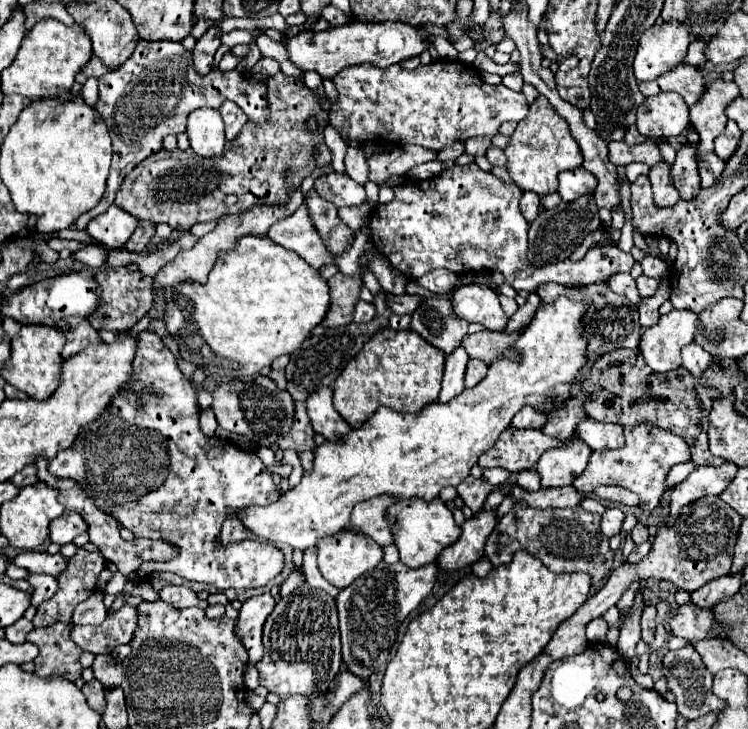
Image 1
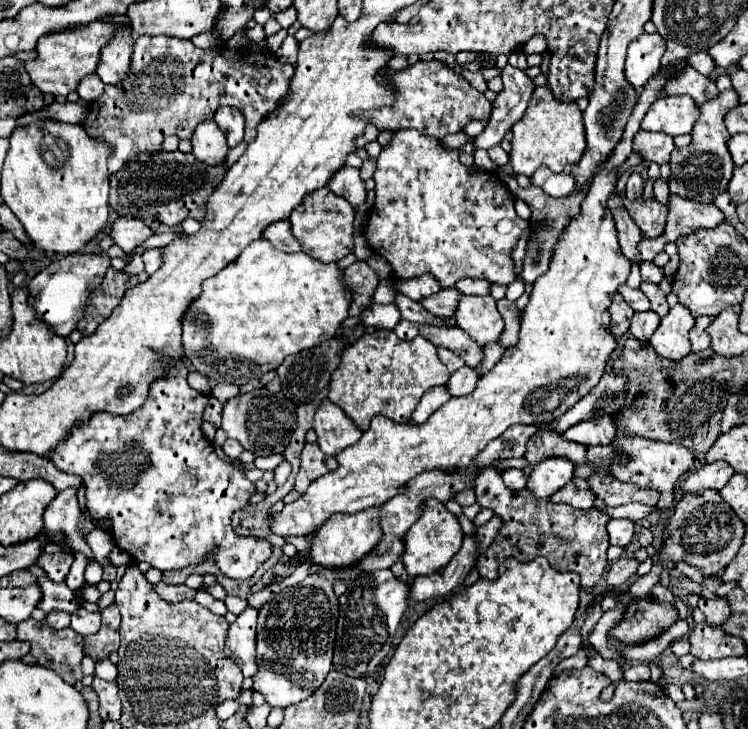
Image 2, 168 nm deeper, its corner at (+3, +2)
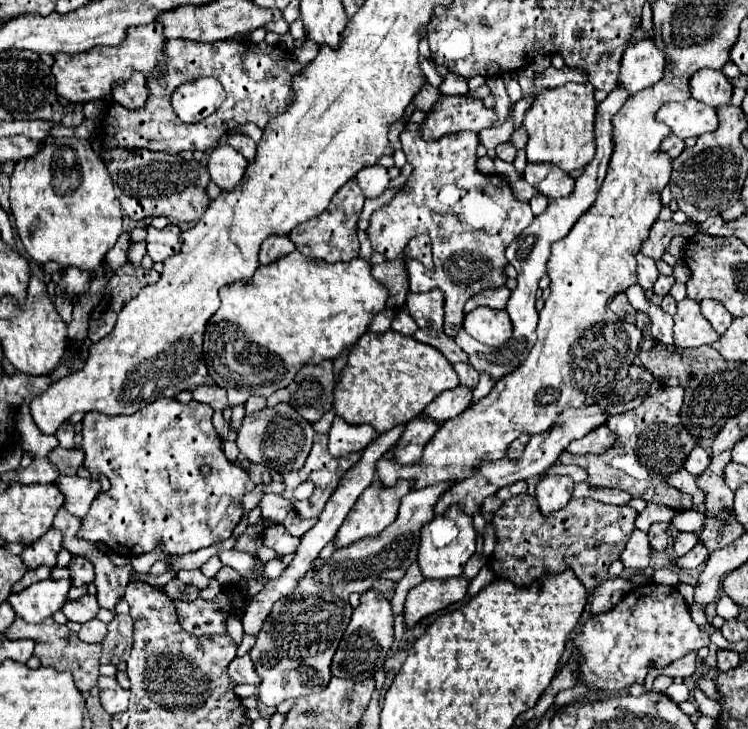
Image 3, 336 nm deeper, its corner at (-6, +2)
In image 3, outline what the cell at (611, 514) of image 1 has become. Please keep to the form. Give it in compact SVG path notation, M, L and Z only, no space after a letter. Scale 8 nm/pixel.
M634 529L626 549L620 555L620 561L628 569L644 571L648 567L648 561L650 561L650 543L648 543L646 533L642 533L640 529Z

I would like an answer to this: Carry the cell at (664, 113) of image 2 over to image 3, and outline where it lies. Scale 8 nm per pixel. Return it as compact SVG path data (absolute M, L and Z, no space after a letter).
M688 99L684 103L668 103L658 111L656 119L666 123L680 139L700 137L718 129L716 109L696 99Z

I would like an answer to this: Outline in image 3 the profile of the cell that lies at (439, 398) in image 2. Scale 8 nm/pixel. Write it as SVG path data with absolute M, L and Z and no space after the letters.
M412 419L412 423L406 425L406 431L402 433L396 451L394 451L394 463L398 465L410 465L420 461L422 451L426 443L432 439L438 425L432 419Z

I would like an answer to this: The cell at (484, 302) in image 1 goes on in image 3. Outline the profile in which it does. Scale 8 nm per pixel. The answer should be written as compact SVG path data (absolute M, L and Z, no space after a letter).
M478 307L464 317L464 329L476 341L498 347L512 337L512 321L508 319L506 311Z

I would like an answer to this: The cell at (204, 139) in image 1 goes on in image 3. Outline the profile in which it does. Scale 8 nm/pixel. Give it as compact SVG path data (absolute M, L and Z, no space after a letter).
M230 145L218 147L208 161L210 177L220 187L220 191L232 191L240 183L246 167L248 161Z

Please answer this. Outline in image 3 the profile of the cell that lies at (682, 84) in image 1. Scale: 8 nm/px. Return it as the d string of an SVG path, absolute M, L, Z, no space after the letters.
M700 69L690 79L690 93L694 99L710 107L722 107L732 99L732 85L722 71Z

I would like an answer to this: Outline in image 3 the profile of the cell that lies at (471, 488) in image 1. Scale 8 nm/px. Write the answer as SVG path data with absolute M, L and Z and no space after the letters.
M516 495L494 513L496 547L490 567L498 579L512 581L516 587L530 587L544 575L558 575L564 569L572 569L588 591L596 589L608 579L608 567L624 551L634 531L636 515L632 507L604 505L594 499L570 499L564 509L544 517L532 495Z

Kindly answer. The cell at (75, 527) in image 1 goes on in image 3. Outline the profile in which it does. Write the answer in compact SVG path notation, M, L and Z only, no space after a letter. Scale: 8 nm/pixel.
M78 475L58 477L54 483L66 499L66 509L72 515L76 515L78 519L82 519L88 513L92 499L102 491L100 481L84 479L84 477L78 477Z

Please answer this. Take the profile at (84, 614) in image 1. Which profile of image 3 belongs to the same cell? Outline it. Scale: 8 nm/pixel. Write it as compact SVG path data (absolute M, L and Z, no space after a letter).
M92 619L92 621L82 625L78 639L84 643L100 643L104 639L104 635L106 635L106 625L98 619Z

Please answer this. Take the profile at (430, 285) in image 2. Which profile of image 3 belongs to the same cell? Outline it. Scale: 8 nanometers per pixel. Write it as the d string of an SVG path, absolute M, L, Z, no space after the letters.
M438 289L428 293L408 293L406 309L420 329L440 331L444 323L444 299Z

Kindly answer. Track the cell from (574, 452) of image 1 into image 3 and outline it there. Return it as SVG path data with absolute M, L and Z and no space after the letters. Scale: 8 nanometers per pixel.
M550 475L542 477L536 485L536 503L542 515L552 515L554 511L568 505L572 499L574 481L564 475Z

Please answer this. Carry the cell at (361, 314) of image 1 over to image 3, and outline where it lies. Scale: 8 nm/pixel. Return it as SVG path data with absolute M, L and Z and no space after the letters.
M398 311L396 313L396 317L392 321L392 331L400 333L400 335L406 335L406 337L412 337L416 329L418 329L416 321L406 311Z

